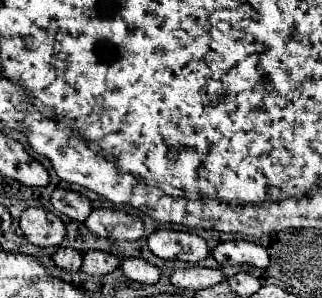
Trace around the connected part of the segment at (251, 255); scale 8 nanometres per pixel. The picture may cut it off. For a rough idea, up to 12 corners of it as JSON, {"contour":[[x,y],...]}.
{"contour":[[229,240],[211,252],[221,266],[267,270],[269,254],[247,240]]}

